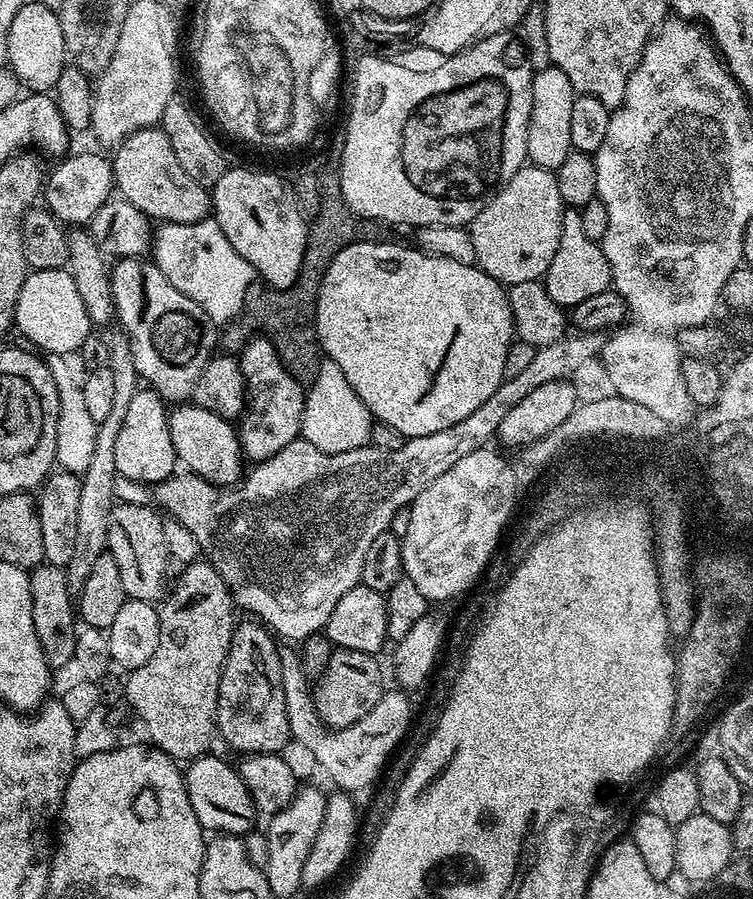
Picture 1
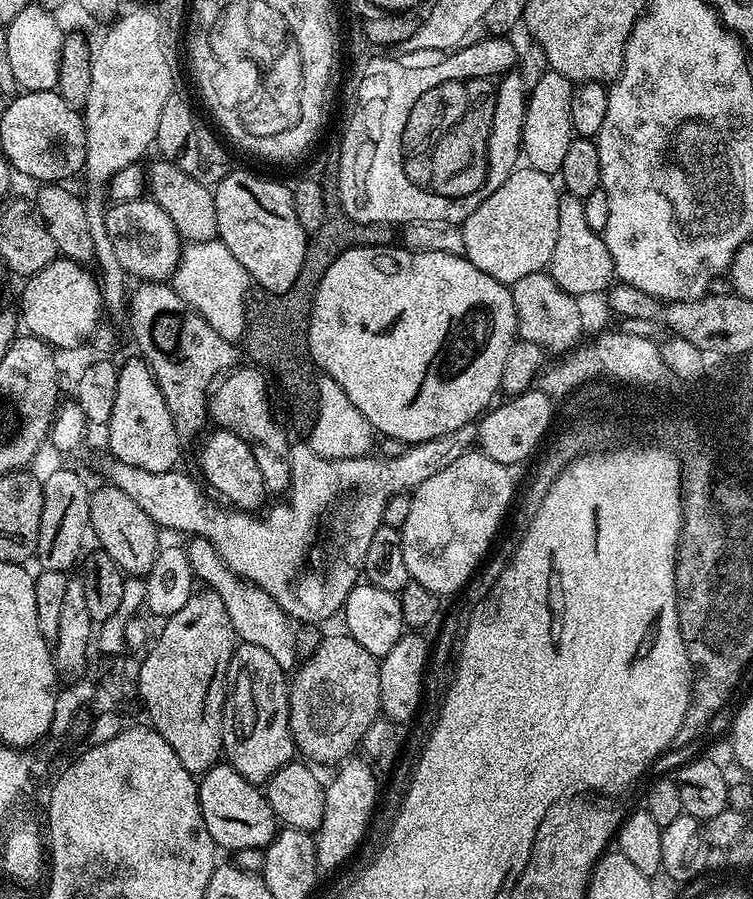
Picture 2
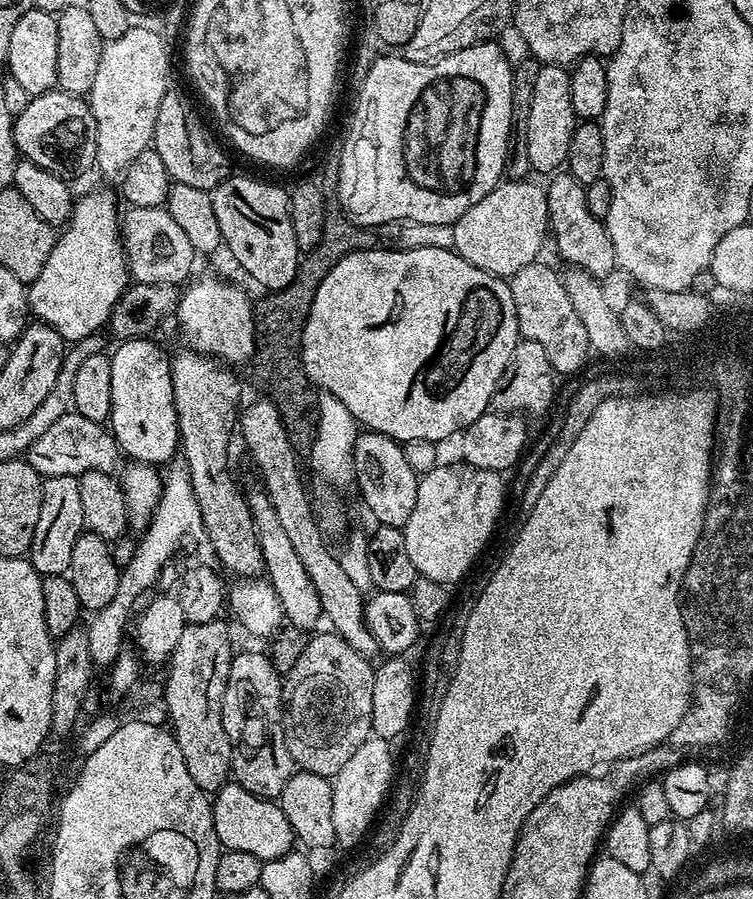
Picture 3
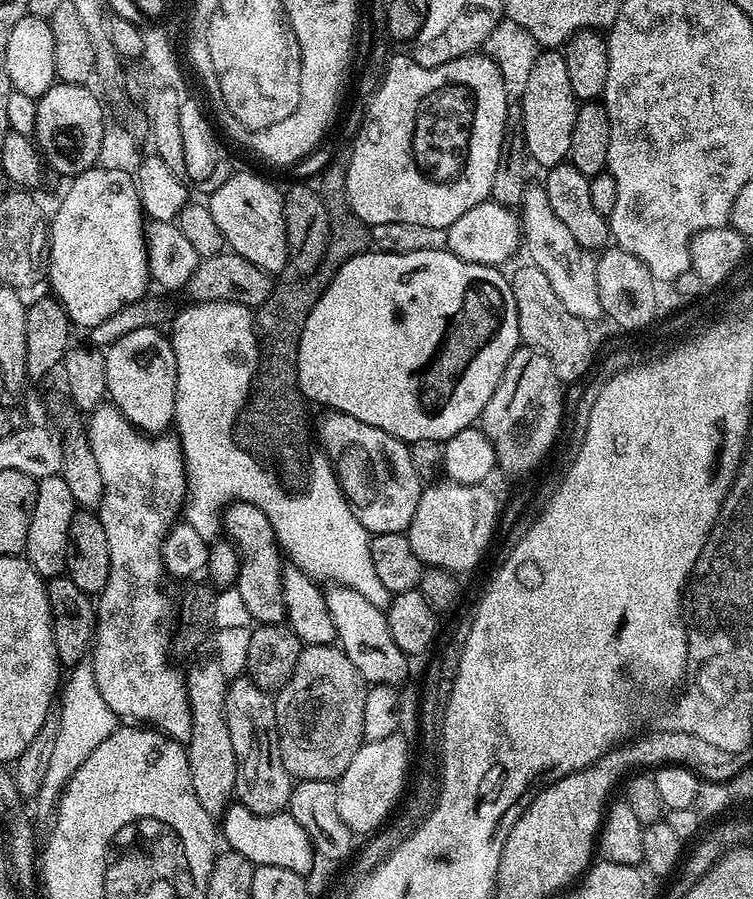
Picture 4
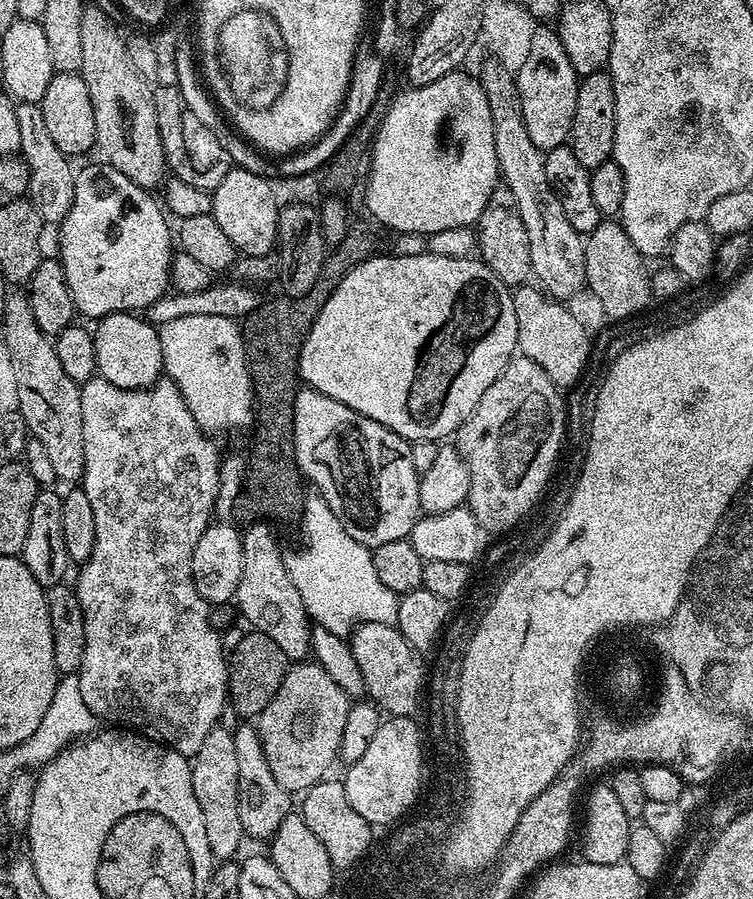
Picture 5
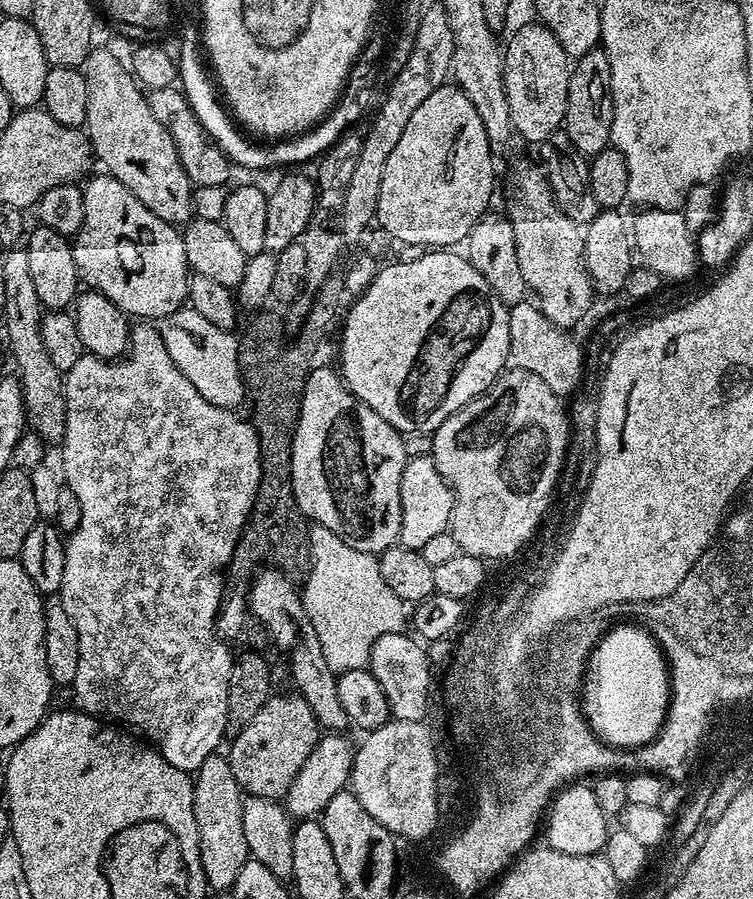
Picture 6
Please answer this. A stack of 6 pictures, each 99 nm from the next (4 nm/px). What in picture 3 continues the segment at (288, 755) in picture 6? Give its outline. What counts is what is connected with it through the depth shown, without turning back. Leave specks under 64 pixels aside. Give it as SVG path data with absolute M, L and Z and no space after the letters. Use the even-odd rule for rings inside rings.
M335 630L327 631L309 635L306 650L286 673L282 684L284 737L286 750L290 750L292 763L299 771L335 778L358 746L373 735L376 668L369 657L354 650Z

